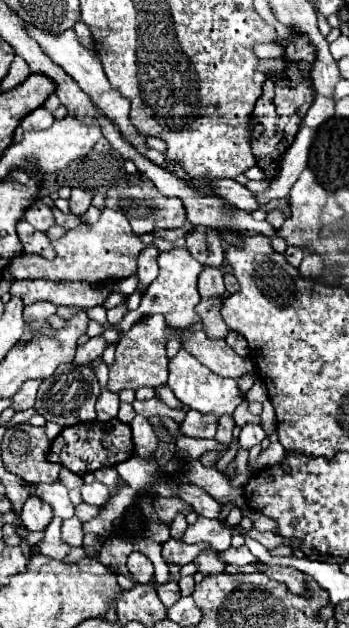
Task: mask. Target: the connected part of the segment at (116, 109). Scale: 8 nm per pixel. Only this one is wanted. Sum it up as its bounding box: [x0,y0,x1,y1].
[26,25,188,179]

